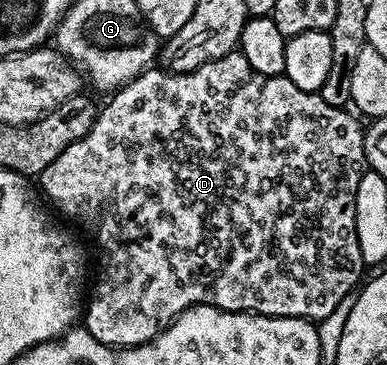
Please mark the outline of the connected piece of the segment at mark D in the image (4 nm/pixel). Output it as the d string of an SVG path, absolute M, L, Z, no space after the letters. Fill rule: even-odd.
M241 51L204 63L187 73L172 73L161 67L145 69L107 101L110 102L99 108L96 123L88 135L52 159L40 174L40 189L48 201L50 196L49 204L55 210L58 208L63 218L71 217L76 224L83 225L102 252L98 282L90 293L90 302L84 305L84 327L96 340L115 347L143 345L161 335L174 318L194 305L211 305L233 313L263 313L269 317L323 319L332 315L341 300L355 292L364 271L356 235L356 191L368 166L362 138L364 129L361 124L358 126L359 118L353 112L324 103L321 92L300 91L285 75L260 75Z

